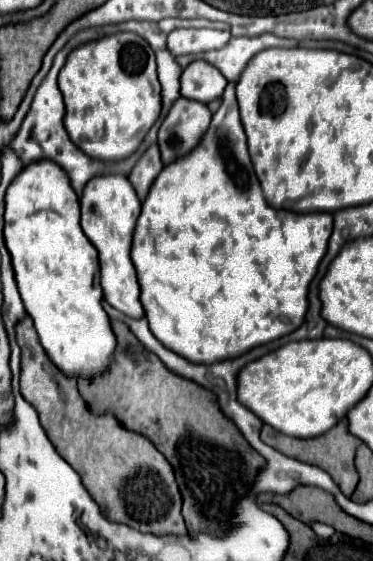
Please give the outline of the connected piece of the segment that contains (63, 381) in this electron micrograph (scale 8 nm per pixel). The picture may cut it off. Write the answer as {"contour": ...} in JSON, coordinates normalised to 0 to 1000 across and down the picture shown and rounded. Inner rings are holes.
{"contour":[[[80,561],[43,579],[43,608],[59,622],[54,701],[102,733],[129,783],[220,850],[225,868],[268,900],[279,922],[381,950],[493,954],[499,936],[483,914],[488,882],[445,815],[397,779],[332,765],[300,736],[257,740],[231,725],[204,676],[172,668],[123,633]]]}

